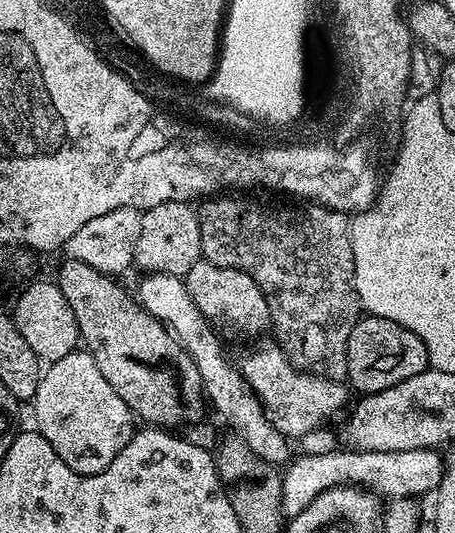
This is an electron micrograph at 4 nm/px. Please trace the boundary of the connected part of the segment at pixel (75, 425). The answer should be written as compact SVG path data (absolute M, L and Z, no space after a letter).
M84 348L73 350L63 360L44 367L39 388L31 399L37 417L35 429L55 448L59 460L80 474L103 472L133 438L135 415L119 392L107 384L99 364Z

